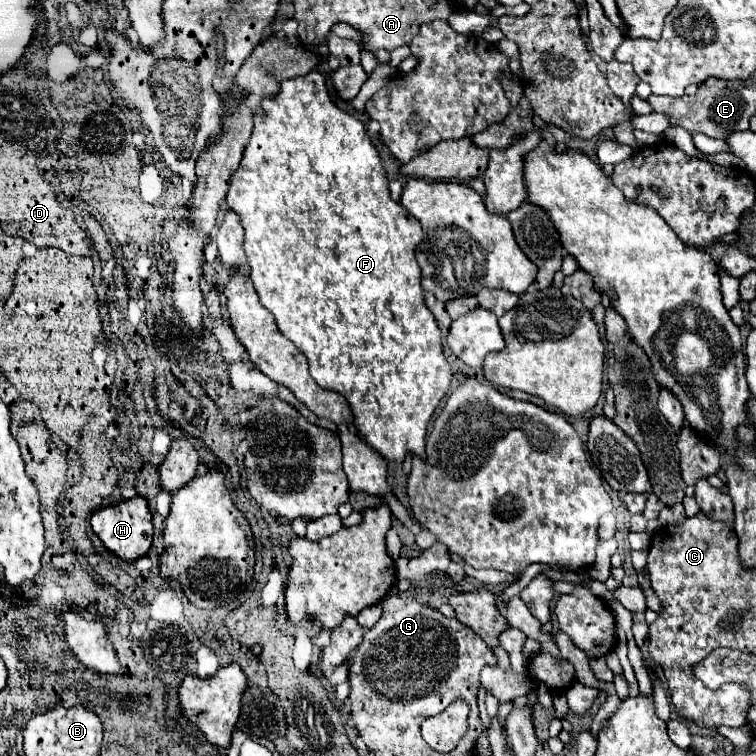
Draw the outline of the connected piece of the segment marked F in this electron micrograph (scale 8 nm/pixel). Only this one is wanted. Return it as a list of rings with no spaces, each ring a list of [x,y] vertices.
[[[310,72],[300,78],[288,78],[280,82],[280,92],[274,98],[264,98],[260,108],[254,114],[254,128],[248,140],[248,146],[244,148],[244,156],[240,160],[240,166],[230,176],[230,188],[226,194],[226,204],[232,212],[240,216],[240,224],[244,228],[244,250],[252,268],[252,282],[260,296],[260,302],[276,316],[280,332],[296,344],[298,350],[302,350],[310,362],[310,374],[318,382],[318,386],[326,390],[340,392],[352,412],[354,412],[354,424],[358,434],[376,448],[386,460],[392,458],[404,458],[406,452],[412,452],[414,456],[424,458],[424,438],[426,438],[426,426],[444,398],[444,394],[450,388],[452,380],[452,368],[446,362],[442,354],[442,342],[440,342],[440,328],[432,316],[432,312],[424,304],[424,294],[420,288],[420,266],[414,258],[414,248],[420,242],[422,228],[420,222],[410,216],[404,206],[392,200],[388,190],[388,178],[386,170],[382,166],[382,158],[378,150],[374,148],[364,124],[358,118],[352,118],[348,112],[338,108],[328,92],[326,78],[320,72]]]

